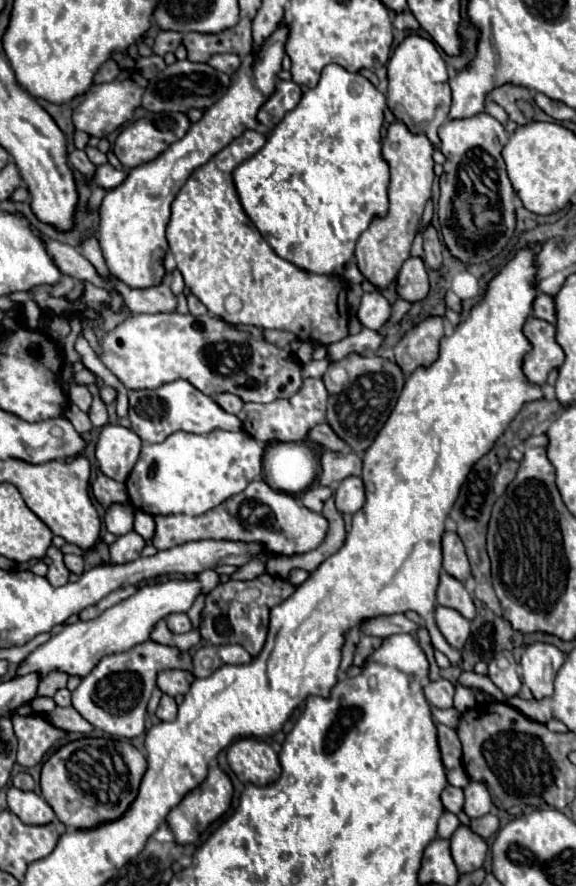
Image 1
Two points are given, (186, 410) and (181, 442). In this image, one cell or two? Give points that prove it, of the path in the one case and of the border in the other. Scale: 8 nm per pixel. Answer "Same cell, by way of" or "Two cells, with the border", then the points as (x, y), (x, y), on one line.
Two cells, with the border (143, 443), (162, 443), (169, 435), (181, 431), (202, 435), (213, 432), (215, 429), (232, 432), (242, 430)

